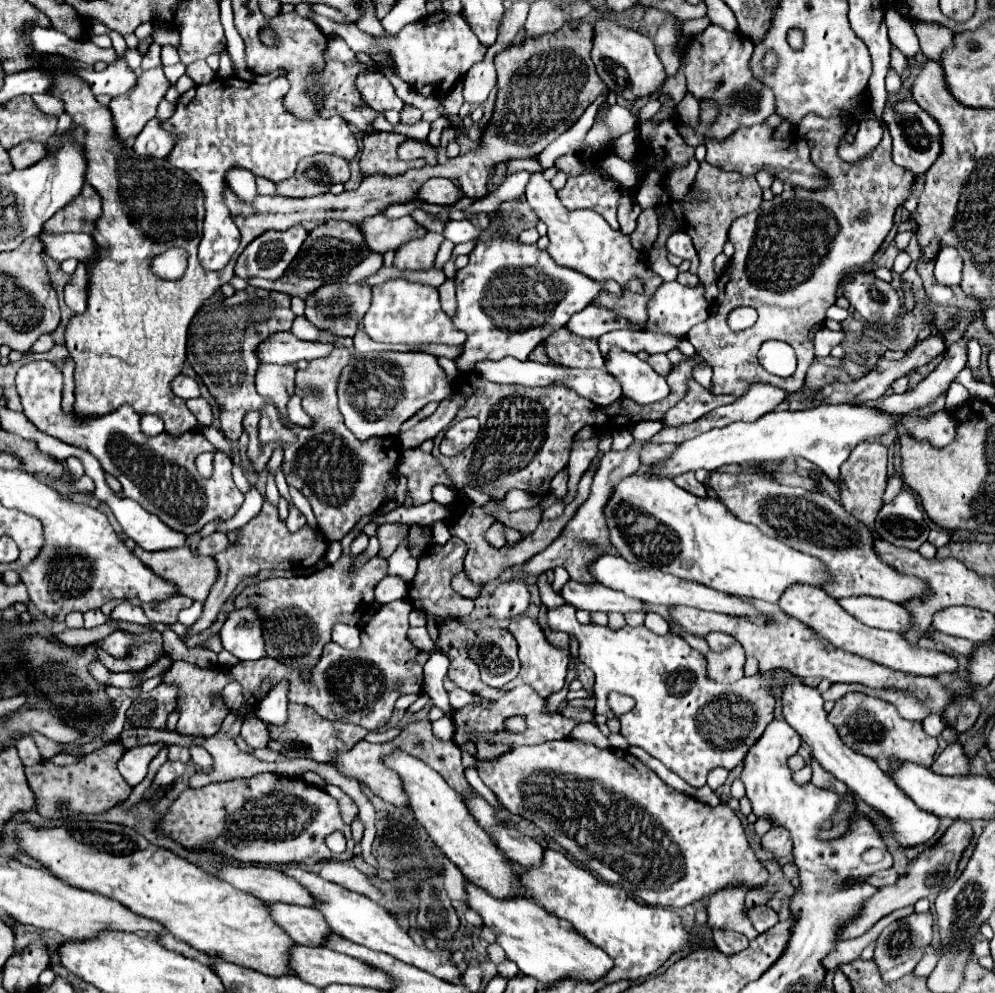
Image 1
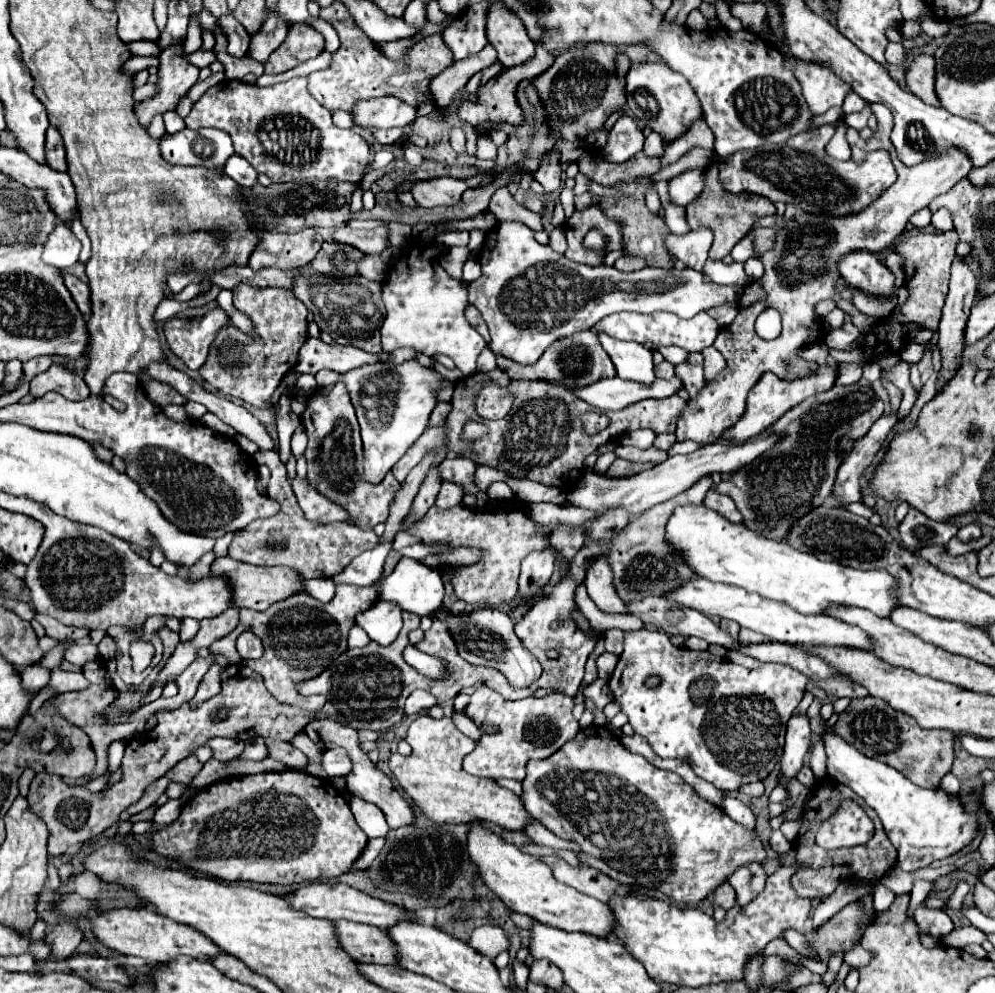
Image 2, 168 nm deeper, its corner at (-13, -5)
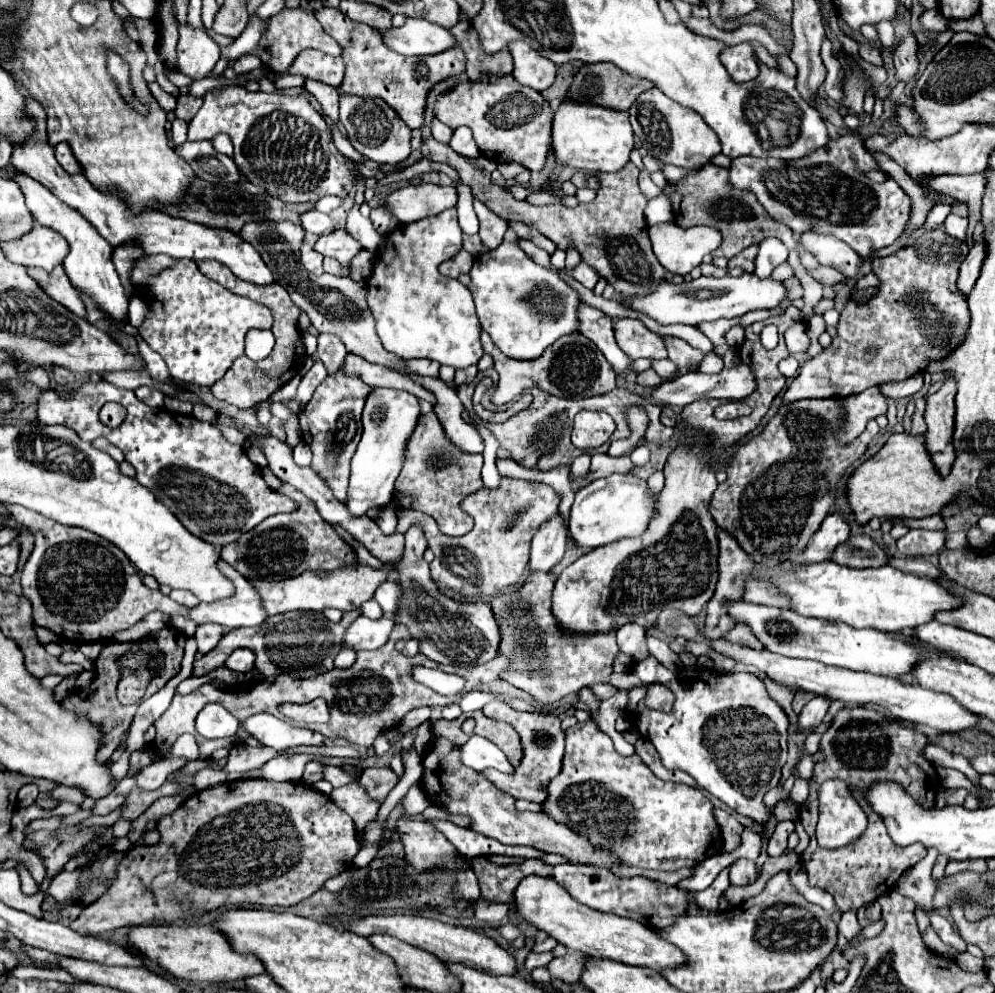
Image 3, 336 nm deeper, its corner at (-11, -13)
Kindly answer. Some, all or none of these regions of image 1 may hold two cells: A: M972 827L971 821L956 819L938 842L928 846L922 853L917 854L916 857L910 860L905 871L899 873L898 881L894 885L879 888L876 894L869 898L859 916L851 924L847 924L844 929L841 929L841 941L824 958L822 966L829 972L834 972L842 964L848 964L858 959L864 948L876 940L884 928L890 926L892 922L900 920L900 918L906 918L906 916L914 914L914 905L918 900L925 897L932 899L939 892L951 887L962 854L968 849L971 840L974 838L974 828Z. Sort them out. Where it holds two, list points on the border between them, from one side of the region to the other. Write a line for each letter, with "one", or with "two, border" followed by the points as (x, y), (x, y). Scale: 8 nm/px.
A: two, border (913, 906), (905, 905), (893, 909), (882, 916), (861, 935), (841, 940)

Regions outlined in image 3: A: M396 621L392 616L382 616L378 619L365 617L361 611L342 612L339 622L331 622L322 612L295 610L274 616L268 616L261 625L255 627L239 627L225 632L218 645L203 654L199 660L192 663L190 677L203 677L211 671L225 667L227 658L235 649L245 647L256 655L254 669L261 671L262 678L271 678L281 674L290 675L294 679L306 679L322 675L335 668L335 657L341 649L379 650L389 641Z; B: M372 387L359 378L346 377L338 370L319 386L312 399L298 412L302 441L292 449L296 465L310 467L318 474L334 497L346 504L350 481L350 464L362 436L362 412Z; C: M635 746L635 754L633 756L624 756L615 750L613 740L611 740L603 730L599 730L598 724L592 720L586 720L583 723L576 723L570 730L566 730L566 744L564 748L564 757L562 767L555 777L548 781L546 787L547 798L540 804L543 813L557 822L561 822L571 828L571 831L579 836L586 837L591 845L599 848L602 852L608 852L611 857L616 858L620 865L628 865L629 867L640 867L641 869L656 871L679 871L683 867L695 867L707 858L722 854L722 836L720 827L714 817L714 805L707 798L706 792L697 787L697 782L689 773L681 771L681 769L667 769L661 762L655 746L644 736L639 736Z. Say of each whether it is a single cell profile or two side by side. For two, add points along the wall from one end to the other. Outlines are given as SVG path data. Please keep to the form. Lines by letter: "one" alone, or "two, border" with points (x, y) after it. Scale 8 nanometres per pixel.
A: two, border (361, 613), (344, 631), (342, 636), (342, 645), (344, 647)
B: two, border (302, 439), (311, 451), (310, 466)
C: two, border (635, 754), (659, 778), (683, 782), (696, 787)

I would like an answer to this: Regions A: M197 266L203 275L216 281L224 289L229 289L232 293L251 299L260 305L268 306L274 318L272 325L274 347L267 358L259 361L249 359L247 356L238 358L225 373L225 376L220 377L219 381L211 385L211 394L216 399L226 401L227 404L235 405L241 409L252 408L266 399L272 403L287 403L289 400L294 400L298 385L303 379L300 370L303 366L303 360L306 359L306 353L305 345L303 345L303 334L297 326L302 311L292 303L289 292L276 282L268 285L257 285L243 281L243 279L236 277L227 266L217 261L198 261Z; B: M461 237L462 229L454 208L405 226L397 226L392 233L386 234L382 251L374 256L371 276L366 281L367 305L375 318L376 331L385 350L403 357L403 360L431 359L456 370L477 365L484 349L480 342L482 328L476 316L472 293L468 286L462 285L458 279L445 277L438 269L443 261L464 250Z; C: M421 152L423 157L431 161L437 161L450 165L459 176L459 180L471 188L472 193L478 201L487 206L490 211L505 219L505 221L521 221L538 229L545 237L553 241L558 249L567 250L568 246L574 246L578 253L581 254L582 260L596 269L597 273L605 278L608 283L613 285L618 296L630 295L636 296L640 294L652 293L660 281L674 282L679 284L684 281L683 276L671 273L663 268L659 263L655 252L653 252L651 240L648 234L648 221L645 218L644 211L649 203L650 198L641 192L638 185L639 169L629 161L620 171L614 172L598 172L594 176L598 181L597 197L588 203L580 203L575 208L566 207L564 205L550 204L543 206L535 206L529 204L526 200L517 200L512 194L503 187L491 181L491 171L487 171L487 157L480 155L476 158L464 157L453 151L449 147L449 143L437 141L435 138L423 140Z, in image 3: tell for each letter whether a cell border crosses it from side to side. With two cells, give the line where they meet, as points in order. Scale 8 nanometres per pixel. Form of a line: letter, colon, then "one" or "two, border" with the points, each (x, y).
A: two, border (299, 373), (297, 372), (267, 399)
B: one
C: one

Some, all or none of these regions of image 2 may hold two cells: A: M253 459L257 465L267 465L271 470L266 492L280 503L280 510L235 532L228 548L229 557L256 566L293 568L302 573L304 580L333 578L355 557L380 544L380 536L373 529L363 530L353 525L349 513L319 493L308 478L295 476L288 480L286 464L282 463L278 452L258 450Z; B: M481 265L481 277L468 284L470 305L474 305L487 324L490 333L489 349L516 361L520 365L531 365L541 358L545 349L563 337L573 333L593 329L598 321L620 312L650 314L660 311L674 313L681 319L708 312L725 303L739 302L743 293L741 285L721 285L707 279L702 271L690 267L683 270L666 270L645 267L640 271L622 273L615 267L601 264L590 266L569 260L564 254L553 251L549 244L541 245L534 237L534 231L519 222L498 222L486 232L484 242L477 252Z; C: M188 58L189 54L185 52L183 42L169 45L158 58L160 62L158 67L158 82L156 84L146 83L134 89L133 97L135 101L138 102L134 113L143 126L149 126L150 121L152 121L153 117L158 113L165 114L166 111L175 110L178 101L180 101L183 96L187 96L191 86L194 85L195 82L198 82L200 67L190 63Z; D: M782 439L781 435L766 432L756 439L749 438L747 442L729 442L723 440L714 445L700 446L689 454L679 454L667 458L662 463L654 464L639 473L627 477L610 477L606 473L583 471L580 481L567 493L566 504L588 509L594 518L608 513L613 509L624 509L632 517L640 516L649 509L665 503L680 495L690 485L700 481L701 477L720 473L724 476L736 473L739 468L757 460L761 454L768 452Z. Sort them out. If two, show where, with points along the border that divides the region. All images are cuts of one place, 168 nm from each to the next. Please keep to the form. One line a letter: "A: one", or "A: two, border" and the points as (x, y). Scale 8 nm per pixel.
A: two, border (290, 480), (289, 483), (296, 496), (297, 504), (307, 518), (318, 522), (349, 522)
B: one
C: two, border (156, 84), (157, 93), (138, 102)
D: one

